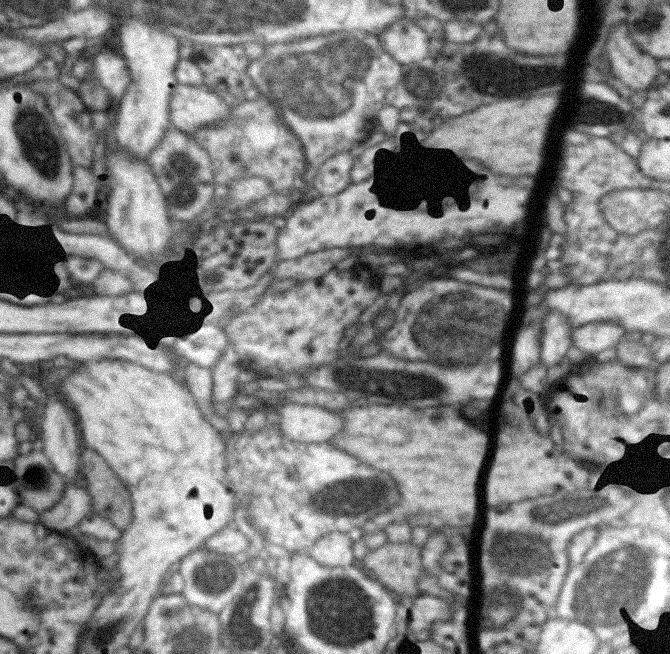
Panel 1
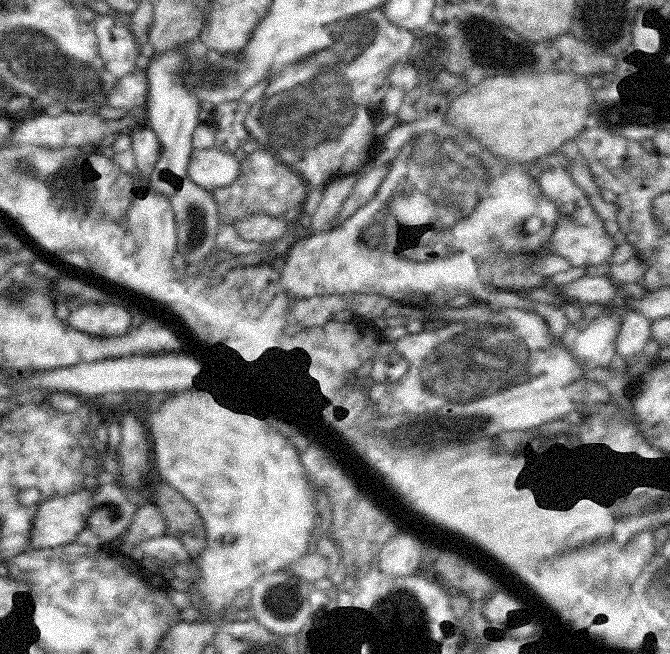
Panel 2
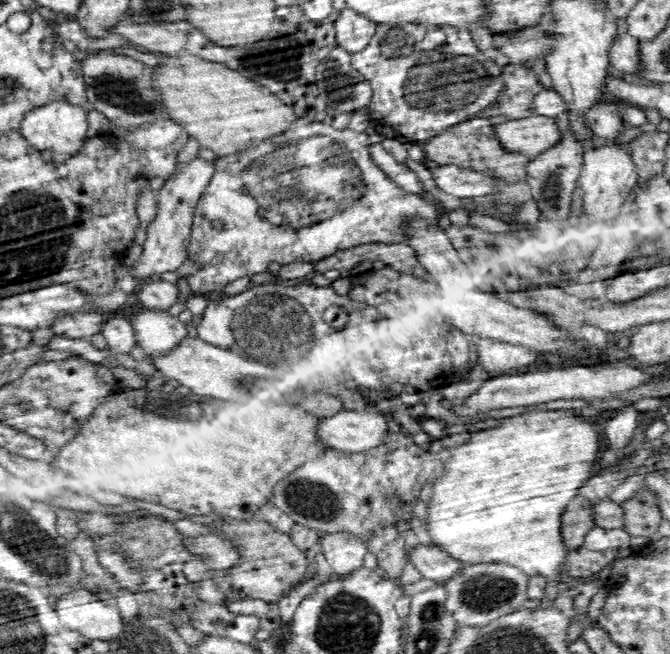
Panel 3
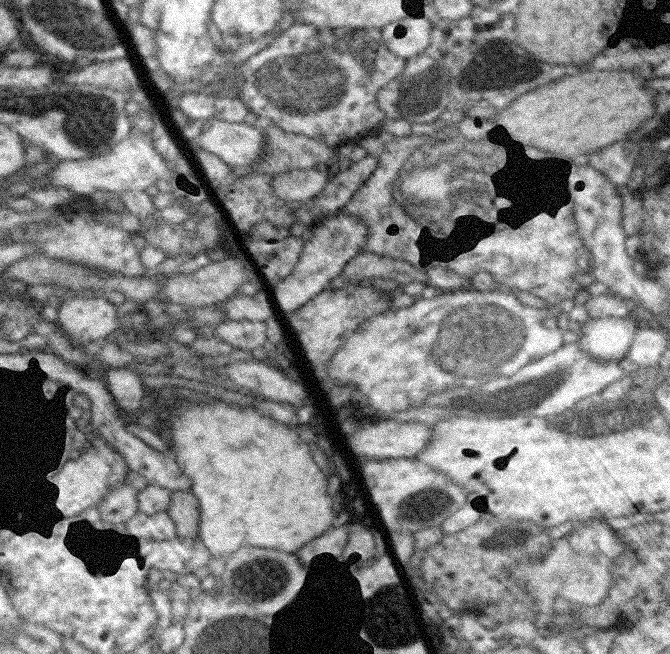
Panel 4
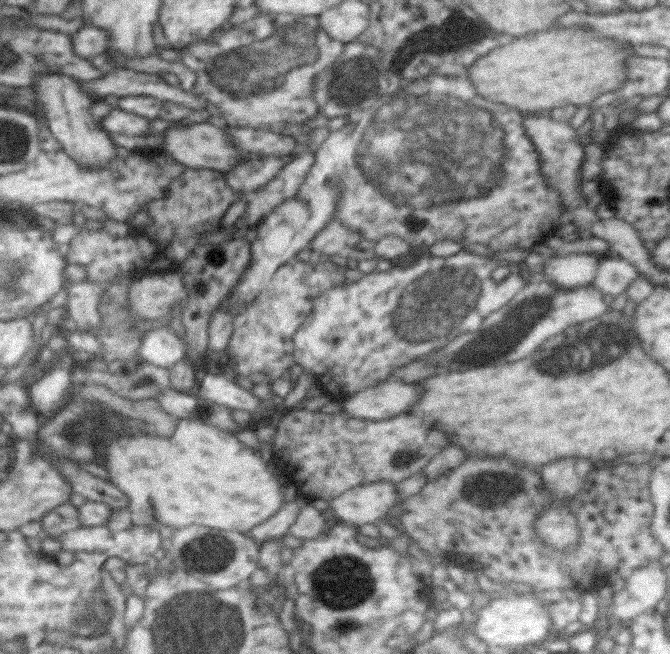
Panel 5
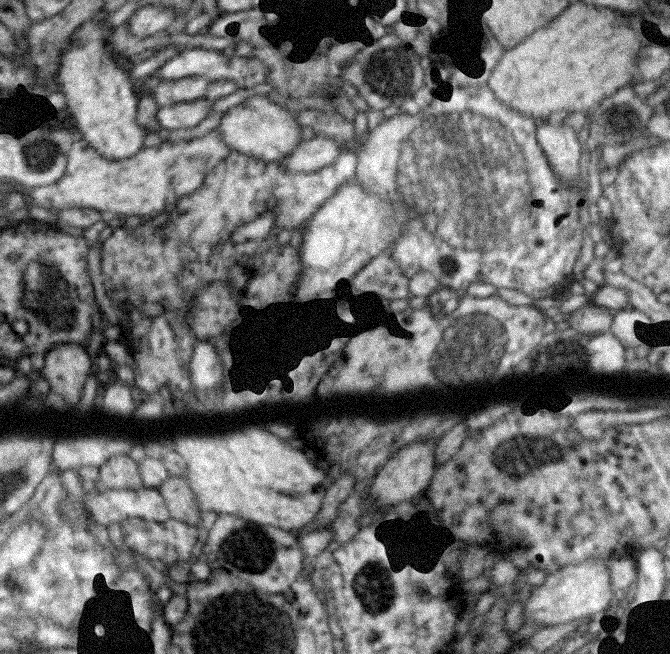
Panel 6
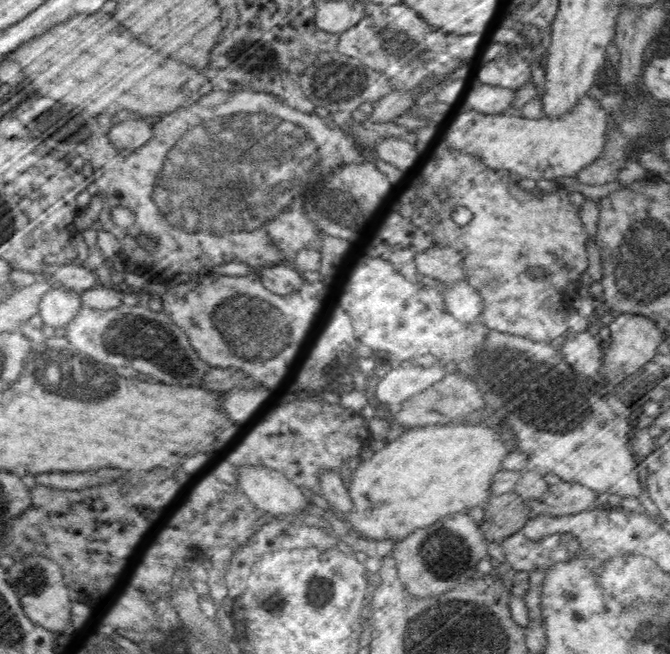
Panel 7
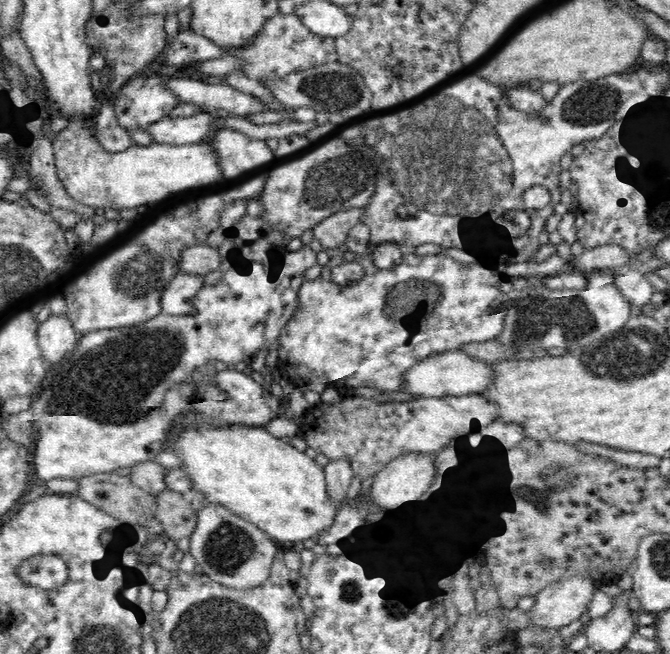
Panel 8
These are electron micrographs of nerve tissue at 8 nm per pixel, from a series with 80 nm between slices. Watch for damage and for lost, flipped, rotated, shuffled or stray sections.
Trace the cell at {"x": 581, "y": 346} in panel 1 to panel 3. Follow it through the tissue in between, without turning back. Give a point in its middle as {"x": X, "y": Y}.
{"x": 82, "y": 325}

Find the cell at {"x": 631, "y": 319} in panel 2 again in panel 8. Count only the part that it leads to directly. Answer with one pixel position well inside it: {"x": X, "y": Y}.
{"x": 636, "y": 289}

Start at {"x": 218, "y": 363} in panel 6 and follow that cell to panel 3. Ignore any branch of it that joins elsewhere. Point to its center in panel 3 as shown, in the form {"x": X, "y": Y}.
{"x": 499, "y": 357}

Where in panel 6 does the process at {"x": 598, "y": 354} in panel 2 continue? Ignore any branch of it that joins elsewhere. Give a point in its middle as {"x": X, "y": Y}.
{"x": 592, "y": 320}

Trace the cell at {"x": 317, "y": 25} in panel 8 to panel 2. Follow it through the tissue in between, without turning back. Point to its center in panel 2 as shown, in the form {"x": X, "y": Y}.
{"x": 414, "y": 7}

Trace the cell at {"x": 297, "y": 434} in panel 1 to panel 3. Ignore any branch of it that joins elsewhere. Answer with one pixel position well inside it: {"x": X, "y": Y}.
{"x": 347, "y": 432}

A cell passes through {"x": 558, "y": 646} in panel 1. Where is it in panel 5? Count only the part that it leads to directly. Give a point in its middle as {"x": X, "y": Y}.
{"x": 645, "y": 589}

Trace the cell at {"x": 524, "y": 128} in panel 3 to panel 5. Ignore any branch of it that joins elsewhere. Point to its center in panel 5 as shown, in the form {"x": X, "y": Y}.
{"x": 198, "y": 146}

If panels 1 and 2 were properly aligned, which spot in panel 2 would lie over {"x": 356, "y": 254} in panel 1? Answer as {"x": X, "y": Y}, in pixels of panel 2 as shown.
{"x": 352, "y": 301}

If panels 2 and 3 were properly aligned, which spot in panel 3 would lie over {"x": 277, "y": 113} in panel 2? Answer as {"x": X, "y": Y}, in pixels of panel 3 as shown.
{"x": 466, "y": 78}

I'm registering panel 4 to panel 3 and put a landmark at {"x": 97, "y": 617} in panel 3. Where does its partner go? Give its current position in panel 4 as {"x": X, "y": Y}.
{"x": 627, "y": 642}

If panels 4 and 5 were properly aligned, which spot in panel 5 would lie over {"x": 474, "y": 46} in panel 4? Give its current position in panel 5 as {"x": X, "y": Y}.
{"x": 412, "y": 27}

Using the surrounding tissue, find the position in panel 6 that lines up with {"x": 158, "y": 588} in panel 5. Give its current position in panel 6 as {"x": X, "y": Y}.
{"x": 196, "y": 588}

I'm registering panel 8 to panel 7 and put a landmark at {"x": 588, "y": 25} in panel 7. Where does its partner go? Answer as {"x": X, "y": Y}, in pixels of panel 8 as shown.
{"x": 54, "y": 57}

